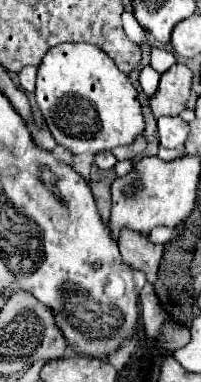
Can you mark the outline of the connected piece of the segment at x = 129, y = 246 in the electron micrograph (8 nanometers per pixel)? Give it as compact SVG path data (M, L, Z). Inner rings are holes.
M122 229L118 245L124 263L136 271L142 271L150 283L156 283L162 245L154 245L146 235L130 229Z

